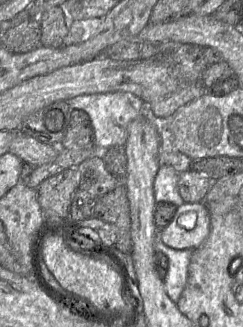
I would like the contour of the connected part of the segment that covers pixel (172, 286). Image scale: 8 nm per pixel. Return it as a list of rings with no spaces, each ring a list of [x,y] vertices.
[[[158,230],[154,248],[156,252],[161,252],[168,258],[168,270],[163,278],[163,283],[169,298],[177,303],[187,283],[188,269],[193,250],[177,250],[168,247],[158,237]]]

